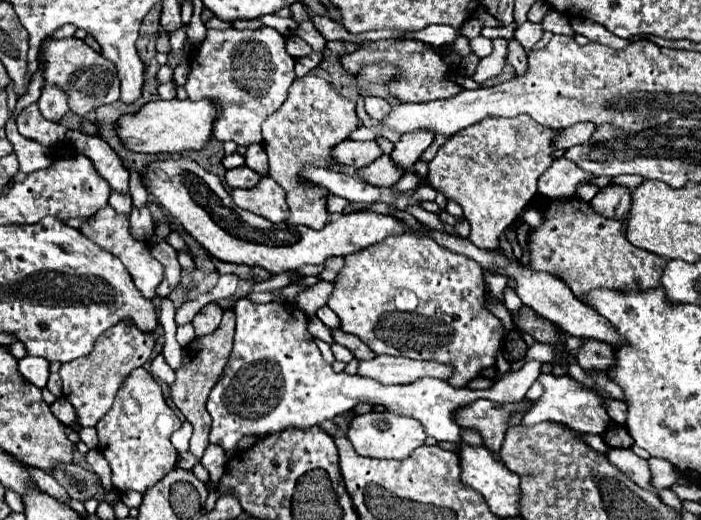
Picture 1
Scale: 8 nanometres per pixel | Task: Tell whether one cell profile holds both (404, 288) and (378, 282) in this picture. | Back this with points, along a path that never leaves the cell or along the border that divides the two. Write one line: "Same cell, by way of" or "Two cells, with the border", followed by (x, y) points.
Same cell, by way of (392, 279)

